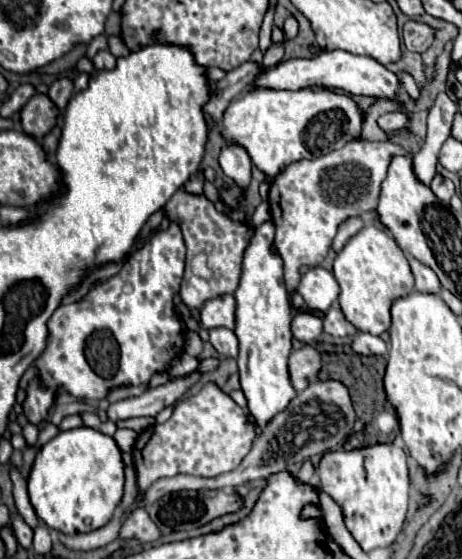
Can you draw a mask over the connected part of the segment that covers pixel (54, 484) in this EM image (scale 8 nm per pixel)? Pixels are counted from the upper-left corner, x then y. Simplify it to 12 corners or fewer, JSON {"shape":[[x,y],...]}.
{"shape":[[90,427],[38,451],[36,515],[66,535],[122,499],[118,445]]}

